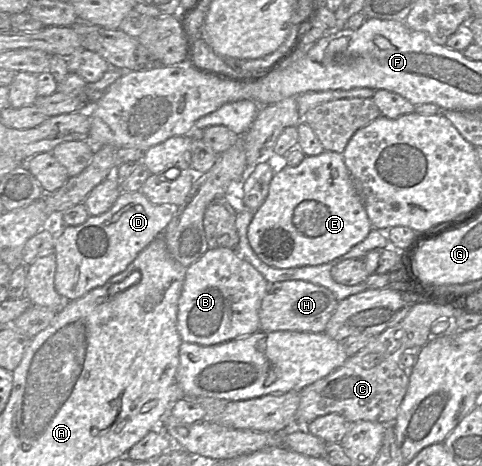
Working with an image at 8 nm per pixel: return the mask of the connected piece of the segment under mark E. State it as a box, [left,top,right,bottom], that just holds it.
[247,150,371,268]

